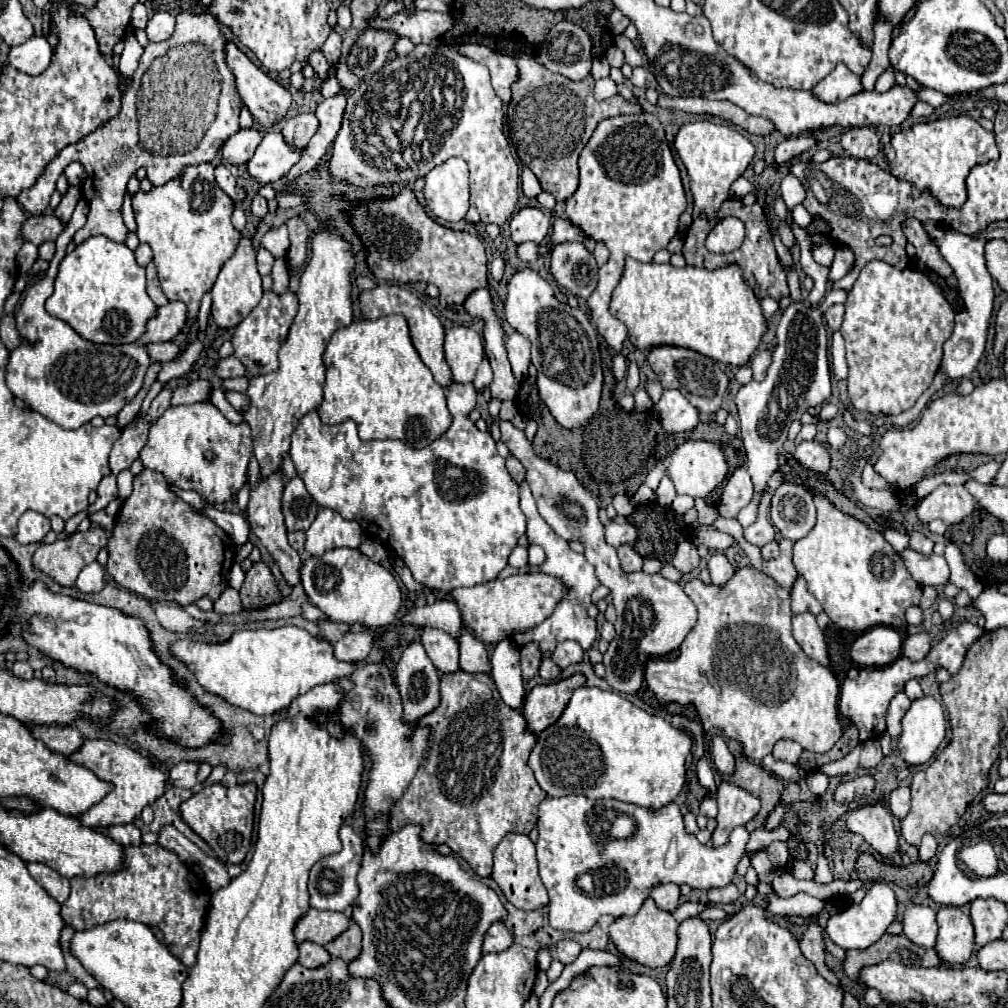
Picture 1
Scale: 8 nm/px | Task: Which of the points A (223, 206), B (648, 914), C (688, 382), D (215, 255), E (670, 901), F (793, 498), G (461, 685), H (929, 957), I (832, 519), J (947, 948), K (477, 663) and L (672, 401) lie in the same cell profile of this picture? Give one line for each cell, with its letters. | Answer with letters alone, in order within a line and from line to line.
A D
B
C
E
F
G
H
I
J
K
L

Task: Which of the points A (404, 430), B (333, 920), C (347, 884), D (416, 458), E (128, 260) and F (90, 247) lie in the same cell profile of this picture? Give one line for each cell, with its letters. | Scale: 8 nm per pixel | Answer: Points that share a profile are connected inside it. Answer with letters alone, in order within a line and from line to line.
A
B
C
D
E F

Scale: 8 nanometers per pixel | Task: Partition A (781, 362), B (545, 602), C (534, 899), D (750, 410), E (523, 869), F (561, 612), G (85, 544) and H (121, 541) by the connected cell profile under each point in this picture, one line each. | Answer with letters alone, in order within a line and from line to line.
A D
B
C E
F
G
H

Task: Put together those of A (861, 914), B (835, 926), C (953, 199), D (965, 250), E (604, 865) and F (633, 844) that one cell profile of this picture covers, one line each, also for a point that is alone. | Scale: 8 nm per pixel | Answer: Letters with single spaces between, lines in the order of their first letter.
A B
C
D
E F

